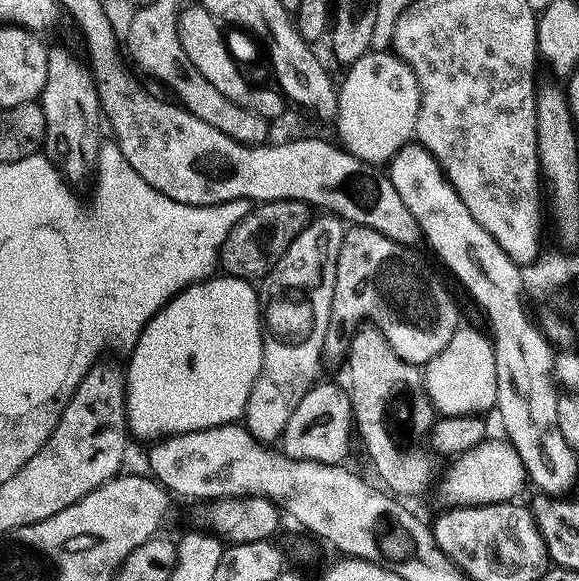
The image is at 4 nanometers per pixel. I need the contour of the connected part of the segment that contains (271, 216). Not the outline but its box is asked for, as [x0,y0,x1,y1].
[219,201,311,282]

